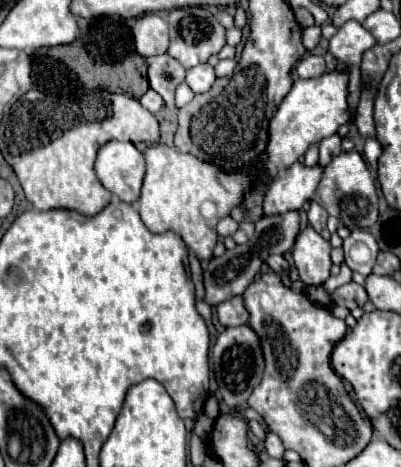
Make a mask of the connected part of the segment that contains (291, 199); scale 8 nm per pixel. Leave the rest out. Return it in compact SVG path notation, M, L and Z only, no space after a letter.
M302 161L292 163L284 177L276 177L266 195L264 195L264 215L274 215L274 213L286 213L290 209L300 209L306 199L314 197L314 191L320 183L322 177L322 167L314 165L308 167Z

